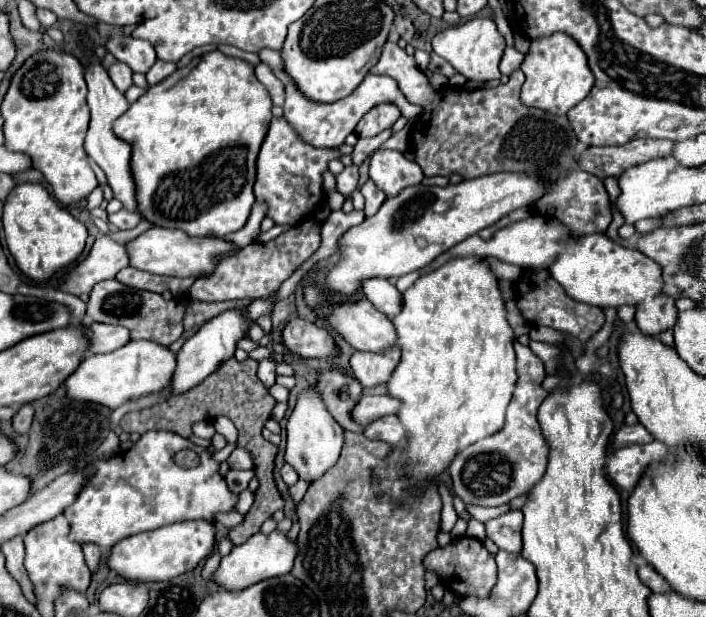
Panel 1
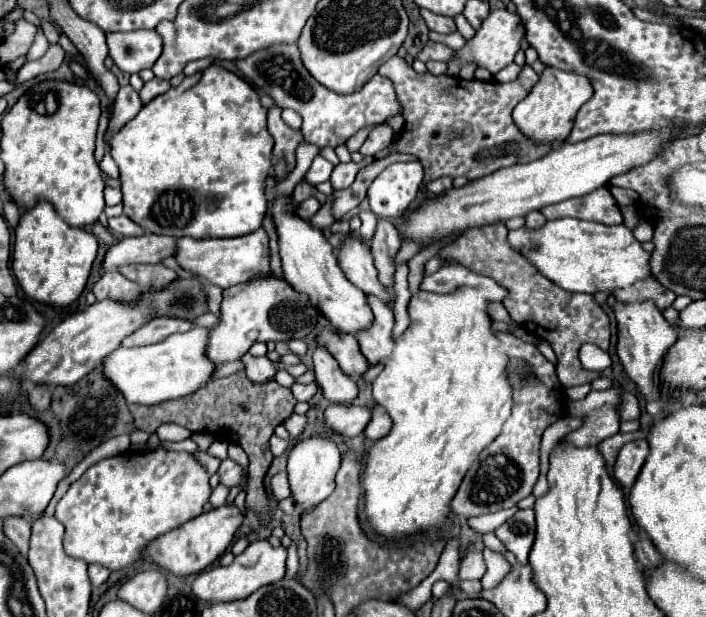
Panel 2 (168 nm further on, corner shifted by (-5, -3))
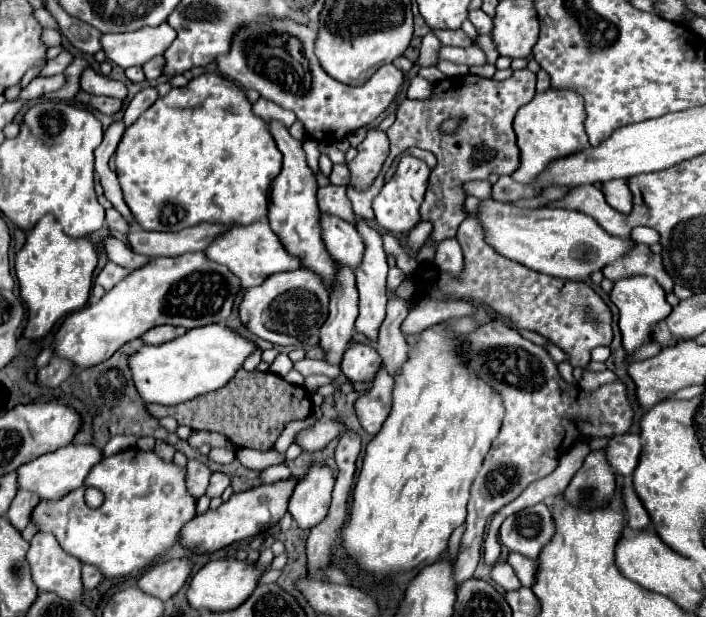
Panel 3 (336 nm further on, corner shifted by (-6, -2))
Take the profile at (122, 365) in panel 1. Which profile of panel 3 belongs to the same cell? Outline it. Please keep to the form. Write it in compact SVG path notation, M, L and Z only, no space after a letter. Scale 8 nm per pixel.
M208 324L202 328L192 328L184 336L166 344L144 346L130 358L130 370L136 390L146 402L176 406L228 384L230 378L234 378L234 374L242 368L244 360L256 350L258 346L252 340L232 328L224 324Z

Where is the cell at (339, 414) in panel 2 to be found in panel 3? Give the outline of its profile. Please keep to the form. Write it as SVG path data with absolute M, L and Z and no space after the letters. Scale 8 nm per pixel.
M318 420L316 424L298 432L294 442L302 448L302 452L316 452L322 450L330 440L338 438L340 432L342 432L340 420Z

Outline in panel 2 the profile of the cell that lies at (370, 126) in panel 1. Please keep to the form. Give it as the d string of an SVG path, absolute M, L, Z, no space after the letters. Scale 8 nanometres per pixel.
M387 123L377 125L377 127L369 133L369 137L365 139L365 143L361 145L359 151L363 153L363 157L373 157L379 149L383 149L383 147L387 147L387 145L391 143L393 135L395 135L395 131L393 131Z

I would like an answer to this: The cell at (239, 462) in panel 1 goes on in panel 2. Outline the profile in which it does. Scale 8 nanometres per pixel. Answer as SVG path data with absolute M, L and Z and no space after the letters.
M225 459L225 461L221 461L219 475L221 475L223 485L235 487L235 485L239 485L243 481L243 467L239 463L235 463L233 459Z

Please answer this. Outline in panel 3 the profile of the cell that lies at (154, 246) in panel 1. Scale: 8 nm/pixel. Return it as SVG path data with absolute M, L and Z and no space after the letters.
M260 220L254 222L252 226L236 226L230 232L226 232L224 236L216 238L210 248L206 250L206 256L218 264L228 266L240 280L244 288L252 288L262 284L268 276L276 274L276 272L288 272L288 270L296 270L300 268L300 258L296 258L294 254L288 254L288 250L284 250L284 244L280 242L280 238L276 238L276 234L272 234L268 220Z

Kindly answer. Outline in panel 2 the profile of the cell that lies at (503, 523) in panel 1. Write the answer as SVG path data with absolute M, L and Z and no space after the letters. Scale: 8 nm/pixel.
M533 509L517 511L509 521L505 521L501 527L495 529L495 535L517 557L519 563L527 563L527 555L529 555L533 539L535 539Z

